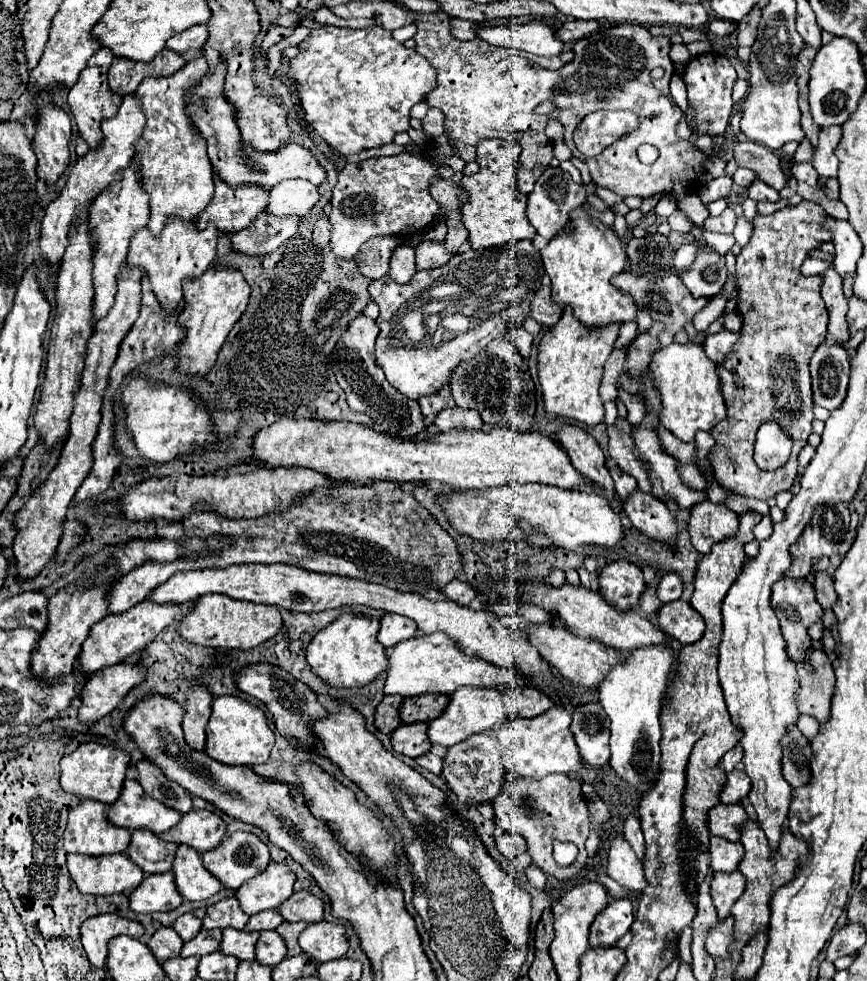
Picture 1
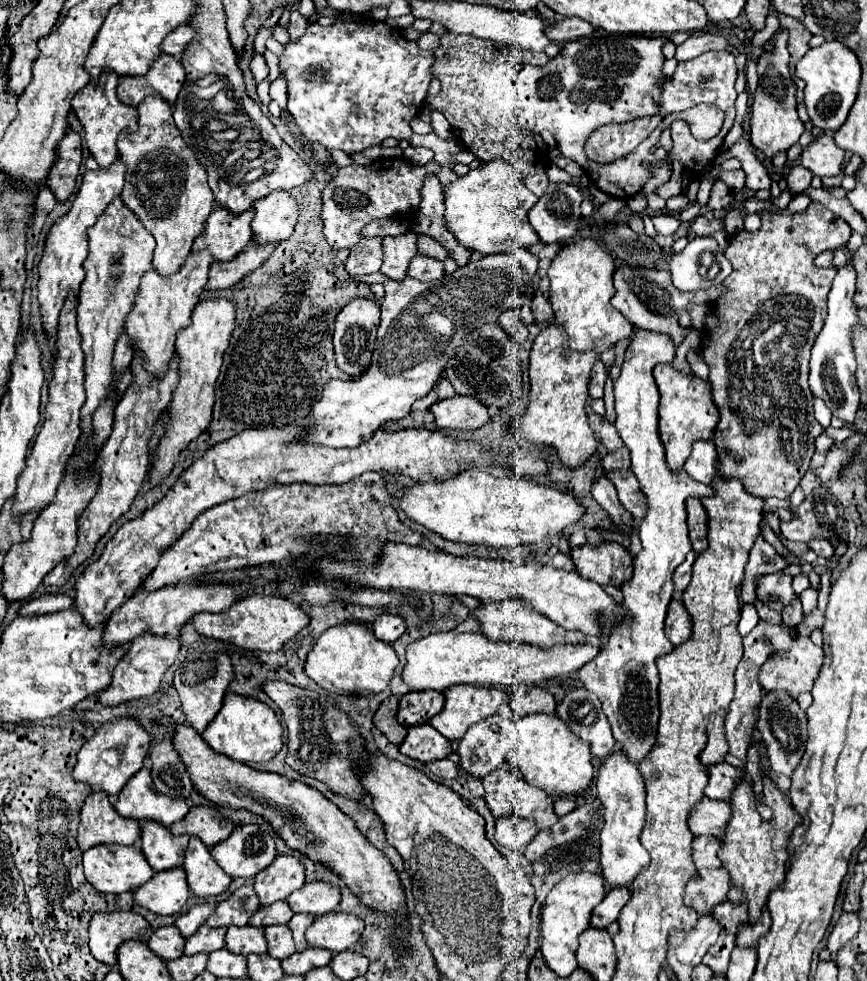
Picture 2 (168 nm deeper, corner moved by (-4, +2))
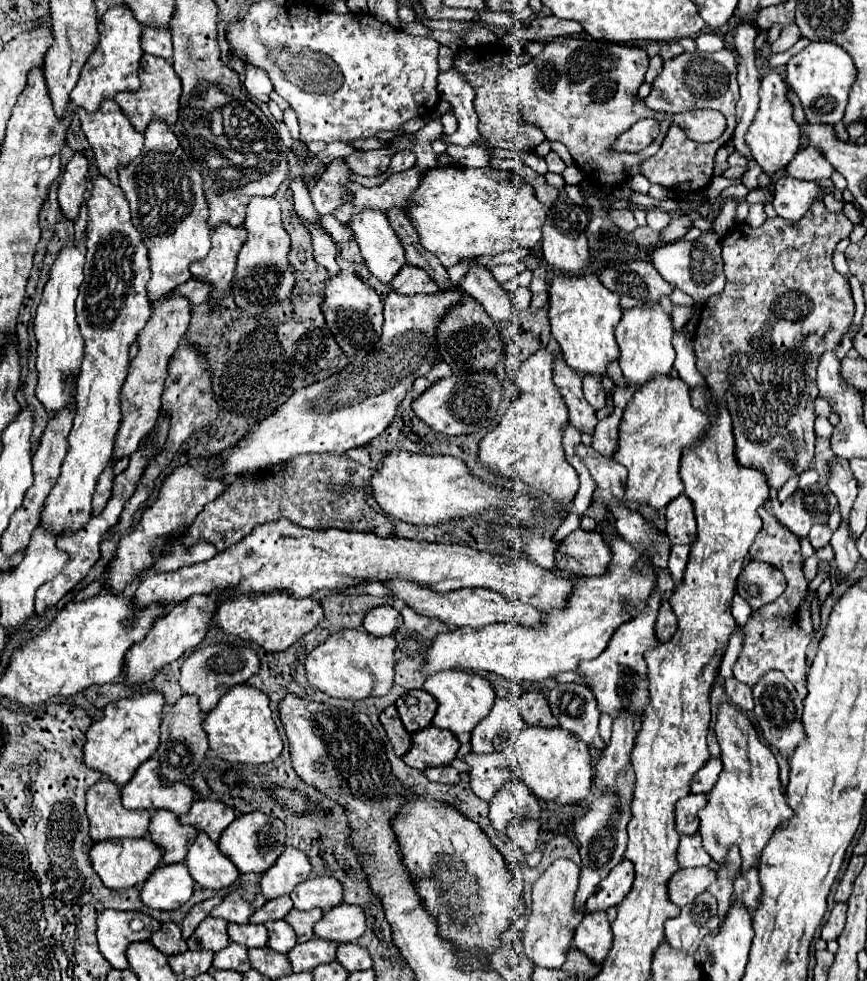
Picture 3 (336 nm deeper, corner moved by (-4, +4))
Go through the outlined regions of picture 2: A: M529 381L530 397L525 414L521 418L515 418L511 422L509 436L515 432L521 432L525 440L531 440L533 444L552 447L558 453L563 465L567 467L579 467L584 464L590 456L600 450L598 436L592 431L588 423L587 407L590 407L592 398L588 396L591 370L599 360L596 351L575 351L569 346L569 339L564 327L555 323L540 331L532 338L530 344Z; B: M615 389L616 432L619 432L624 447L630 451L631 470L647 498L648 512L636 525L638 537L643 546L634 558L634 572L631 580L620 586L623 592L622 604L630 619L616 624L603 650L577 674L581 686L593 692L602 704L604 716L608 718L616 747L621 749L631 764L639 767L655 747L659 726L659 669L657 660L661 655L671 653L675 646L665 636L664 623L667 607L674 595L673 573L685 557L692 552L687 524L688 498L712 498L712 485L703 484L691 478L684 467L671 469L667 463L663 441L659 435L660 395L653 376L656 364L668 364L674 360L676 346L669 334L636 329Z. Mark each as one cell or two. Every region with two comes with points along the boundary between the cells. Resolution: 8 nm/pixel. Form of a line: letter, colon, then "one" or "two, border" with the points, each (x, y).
A: one
B: one

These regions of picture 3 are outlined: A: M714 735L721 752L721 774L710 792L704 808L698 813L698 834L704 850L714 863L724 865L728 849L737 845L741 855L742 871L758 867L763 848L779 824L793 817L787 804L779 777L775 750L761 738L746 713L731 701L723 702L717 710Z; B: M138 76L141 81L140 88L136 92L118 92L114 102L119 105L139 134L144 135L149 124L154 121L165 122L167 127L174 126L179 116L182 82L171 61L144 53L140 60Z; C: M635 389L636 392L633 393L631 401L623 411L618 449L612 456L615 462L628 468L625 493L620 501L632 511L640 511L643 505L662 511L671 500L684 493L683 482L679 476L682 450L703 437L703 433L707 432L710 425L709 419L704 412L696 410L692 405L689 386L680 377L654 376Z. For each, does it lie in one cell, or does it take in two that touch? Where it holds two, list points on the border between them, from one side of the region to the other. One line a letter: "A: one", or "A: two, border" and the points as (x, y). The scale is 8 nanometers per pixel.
A: one
B: one
C: one

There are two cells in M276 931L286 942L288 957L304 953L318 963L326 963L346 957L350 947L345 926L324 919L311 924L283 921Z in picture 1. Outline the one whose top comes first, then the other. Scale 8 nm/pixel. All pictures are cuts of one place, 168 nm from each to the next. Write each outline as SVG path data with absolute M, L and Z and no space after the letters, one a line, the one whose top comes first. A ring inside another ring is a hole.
M323 919L308 924L299 935L298 944L302 953L318 963L326 963L346 957L350 940L345 926Z
M283 921L278 928L277 933L282 936L287 945L288 957L298 956L302 953L301 947L298 944L299 935L307 928L308 923L305 921L286 922Z

